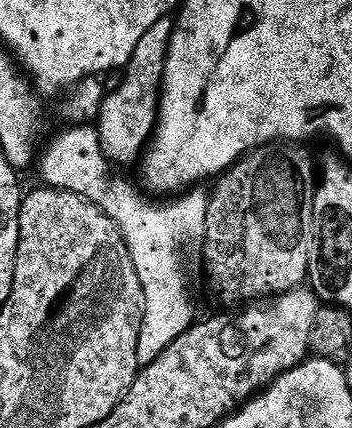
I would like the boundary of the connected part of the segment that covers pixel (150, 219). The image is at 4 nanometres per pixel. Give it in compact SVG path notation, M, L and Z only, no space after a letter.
M69 126L65 129L66 132L59 133L46 146L45 153L40 153L39 166L41 162L41 176L45 179L42 181L50 188L73 192L99 206L99 210L103 210L121 231L145 295L145 317L139 334L137 363L141 366L150 364L194 323L193 306L185 289L181 251L192 236L201 238L205 235L209 192L204 187L194 186L176 198L158 202L142 194L136 183L128 184L113 176L114 169L105 159L96 127Z

